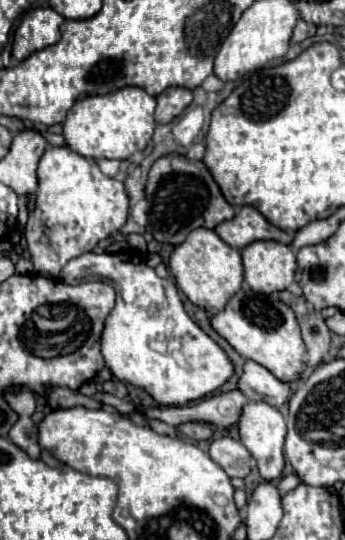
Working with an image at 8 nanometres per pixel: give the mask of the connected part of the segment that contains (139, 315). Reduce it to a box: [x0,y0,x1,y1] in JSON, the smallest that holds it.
[60,251,234,407]

